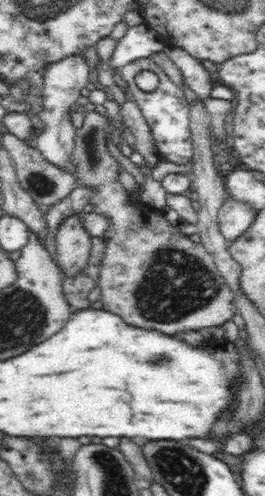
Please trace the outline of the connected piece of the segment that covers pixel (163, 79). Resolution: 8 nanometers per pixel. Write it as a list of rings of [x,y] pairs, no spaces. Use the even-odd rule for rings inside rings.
[[[141,58],[125,65],[120,69],[120,75],[128,85],[128,97],[140,107],[148,126],[150,127],[155,146],[159,153],[159,159],[171,161],[183,165],[192,159],[192,135],[190,132],[189,104],[181,88],[163,71],[161,66],[156,65],[150,58]],[[139,71],[152,71],[159,78],[159,87],[152,92],[141,91],[135,83],[135,75]]]

